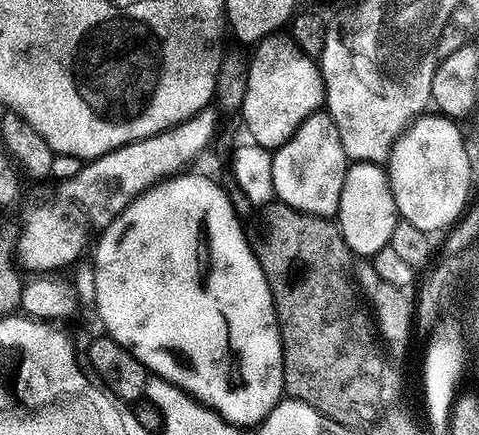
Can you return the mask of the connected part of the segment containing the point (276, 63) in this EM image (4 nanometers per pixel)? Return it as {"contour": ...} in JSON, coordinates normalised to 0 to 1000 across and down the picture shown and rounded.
{"contour":[[[578,74],[555,83],[543,97],[532,99],[526,136],[518,143],[518,170],[509,193],[509,230],[499,237],[497,253],[509,269],[509,290],[528,329],[537,336],[553,336],[555,343],[574,349],[582,336],[597,331],[605,313],[649,262],[662,260],[676,244],[676,179],[668,170],[662,136],[639,129],[622,101],[610,90],[608,76]]]}

